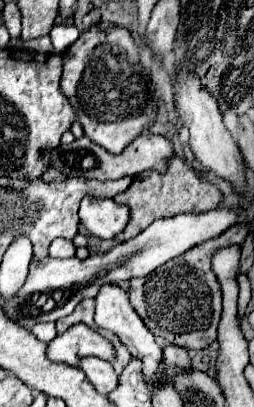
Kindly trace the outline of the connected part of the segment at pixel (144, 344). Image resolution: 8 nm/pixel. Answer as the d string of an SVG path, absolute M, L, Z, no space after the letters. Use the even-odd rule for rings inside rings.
M105 284L101 288L101 292L95 298L95 324L111 330L119 336L119 340L127 346L127 350L131 352L133 358L139 358L143 362L143 372L145 376L149 376L149 380L153 376L157 376L157 372L161 372L161 362L163 362L163 346L157 342L157 338L145 328L143 320L137 316L137 312L133 310L133 306L129 304L129 296L127 292L123 292L119 286L113 284Z

